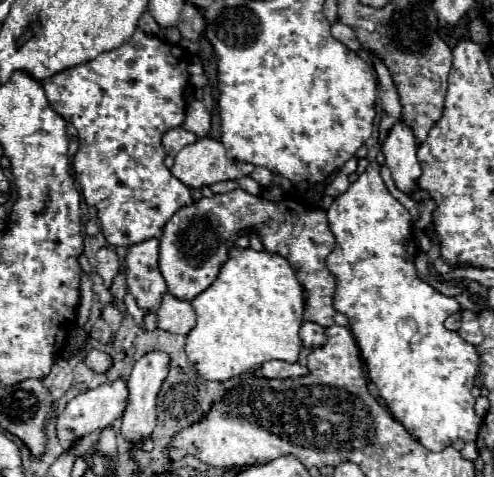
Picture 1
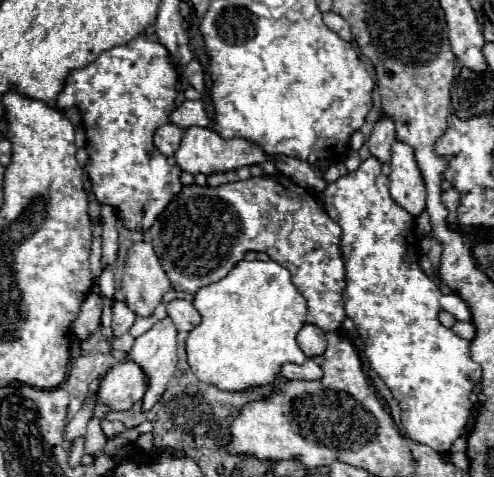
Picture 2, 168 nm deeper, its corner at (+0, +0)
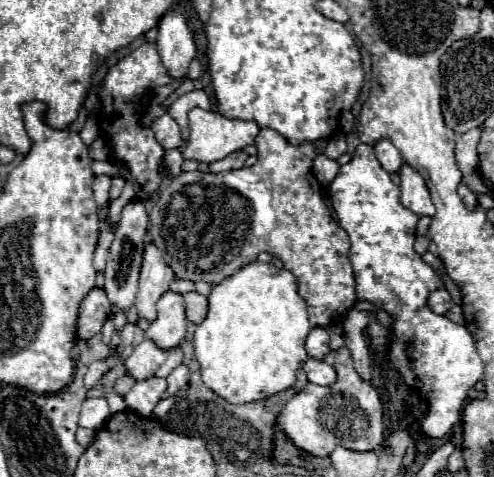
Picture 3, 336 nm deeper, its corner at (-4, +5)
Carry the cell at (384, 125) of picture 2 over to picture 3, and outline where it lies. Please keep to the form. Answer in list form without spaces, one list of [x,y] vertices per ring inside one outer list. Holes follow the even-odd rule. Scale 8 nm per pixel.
[[[382,139],[374,145],[374,151],[376,151],[376,157],[380,161],[380,165],[388,171],[388,173],[398,173],[400,167],[402,167],[402,155],[400,151],[388,141],[388,139]]]

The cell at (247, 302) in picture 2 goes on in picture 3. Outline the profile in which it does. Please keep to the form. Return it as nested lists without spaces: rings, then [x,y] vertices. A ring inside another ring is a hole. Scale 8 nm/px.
[[[254,261],[236,271],[232,277],[224,279],[220,285],[214,285],[212,293],[208,295],[208,303],[208,315],[194,333],[194,351],[206,387],[216,391],[216,395],[220,395],[224,401],[240,405],[268,399],[296,383],[296,375],[302,363],[308,359],[304,341],[312,331],[312,325],[308,323],[306,301],[298,295],[296,279],[292,273],[268,263]]]

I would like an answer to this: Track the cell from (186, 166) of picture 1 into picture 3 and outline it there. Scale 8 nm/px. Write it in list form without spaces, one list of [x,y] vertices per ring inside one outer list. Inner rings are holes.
[[[194,107],[190,111],[190,139],[188,145],[182,151],[184,159],[196,159],[204,163],[212,163],[218,159],[224,159],[226,155],[244,149],[246,145],[252,145],[258,135],[258,123],[256,121],[244,121],[244,119],[228,119],[216,111],[206,111],[200,107]]]

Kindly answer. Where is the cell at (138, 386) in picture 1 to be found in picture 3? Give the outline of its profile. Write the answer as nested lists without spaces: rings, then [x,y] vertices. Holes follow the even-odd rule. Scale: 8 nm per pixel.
[[[166,291],[158,303],[158,317],[150,323],[148,331],[144,331],[146,339],[156,341],[158,347],[162,349],[172,349],[180,345],[180,341],[186,335],[186,307],[184,307],[184,297],[176,291]]]

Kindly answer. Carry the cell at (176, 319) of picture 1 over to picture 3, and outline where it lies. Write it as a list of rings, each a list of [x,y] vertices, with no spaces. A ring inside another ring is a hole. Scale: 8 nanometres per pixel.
[[[196,291],[186,293],[184,299],[186,299],[186,317],[188,317],[188,321],[196,323],[196,325],[202,323],[206,313],[208,313],[208,299],[204,295],[196,293]]]

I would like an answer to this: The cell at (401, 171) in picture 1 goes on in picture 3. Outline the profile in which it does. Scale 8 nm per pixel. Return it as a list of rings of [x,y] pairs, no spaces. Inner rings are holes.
[[[406,163],[400,169],[400,191],[402,191],[402,197],[400,197],[402,205],[406,209],[410,209],[412,213],[416,213],[418,217],[422,217],[422,215],[432,217],[436,213],[422,175]]]

